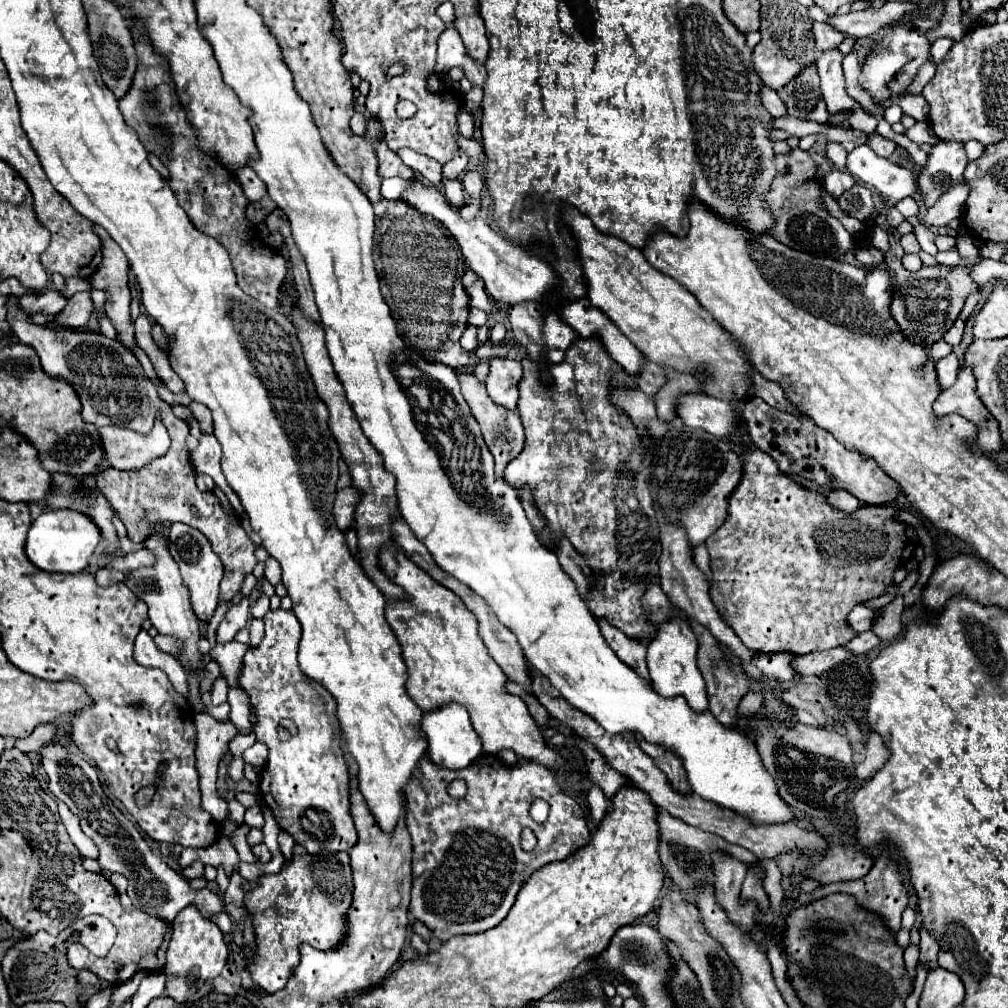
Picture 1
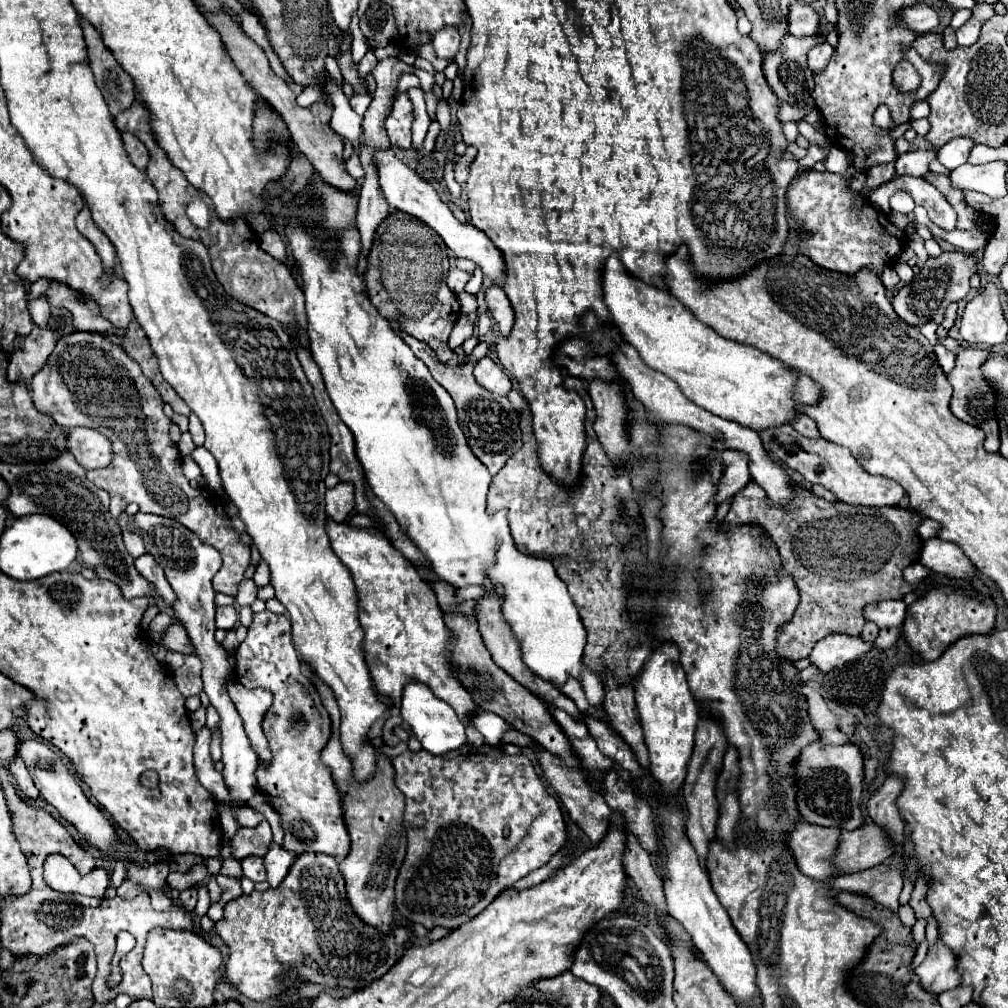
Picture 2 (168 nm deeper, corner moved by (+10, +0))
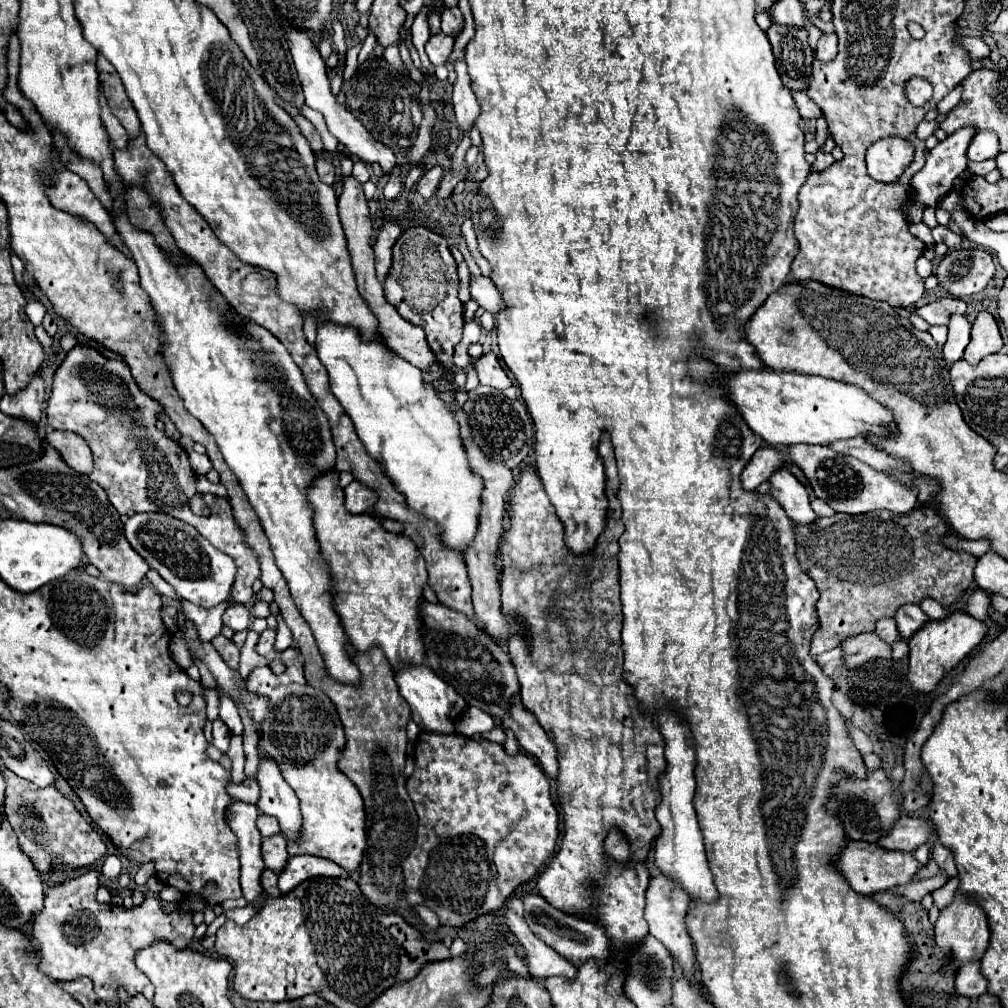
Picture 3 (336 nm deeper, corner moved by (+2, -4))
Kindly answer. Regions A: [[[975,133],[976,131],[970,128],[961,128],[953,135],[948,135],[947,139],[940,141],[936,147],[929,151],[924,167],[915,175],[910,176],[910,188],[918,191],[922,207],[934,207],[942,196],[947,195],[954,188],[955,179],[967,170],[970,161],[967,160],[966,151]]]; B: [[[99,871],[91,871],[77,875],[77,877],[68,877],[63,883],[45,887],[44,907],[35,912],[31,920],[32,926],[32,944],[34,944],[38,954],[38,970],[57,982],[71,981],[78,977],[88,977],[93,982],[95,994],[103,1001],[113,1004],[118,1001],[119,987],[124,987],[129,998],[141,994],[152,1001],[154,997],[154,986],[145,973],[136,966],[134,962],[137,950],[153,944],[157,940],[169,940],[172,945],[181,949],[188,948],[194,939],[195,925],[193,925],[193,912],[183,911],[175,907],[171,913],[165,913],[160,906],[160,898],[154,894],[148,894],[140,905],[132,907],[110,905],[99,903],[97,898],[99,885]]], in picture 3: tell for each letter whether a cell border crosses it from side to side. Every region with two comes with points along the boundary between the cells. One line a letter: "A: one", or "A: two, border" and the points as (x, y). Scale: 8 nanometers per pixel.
A: one
B: one

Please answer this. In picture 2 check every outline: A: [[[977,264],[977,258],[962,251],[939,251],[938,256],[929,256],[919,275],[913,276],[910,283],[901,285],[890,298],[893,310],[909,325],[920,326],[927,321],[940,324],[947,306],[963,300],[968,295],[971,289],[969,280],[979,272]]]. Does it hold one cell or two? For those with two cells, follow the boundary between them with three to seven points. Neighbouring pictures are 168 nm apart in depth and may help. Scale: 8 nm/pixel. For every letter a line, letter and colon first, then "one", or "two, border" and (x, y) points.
A: one

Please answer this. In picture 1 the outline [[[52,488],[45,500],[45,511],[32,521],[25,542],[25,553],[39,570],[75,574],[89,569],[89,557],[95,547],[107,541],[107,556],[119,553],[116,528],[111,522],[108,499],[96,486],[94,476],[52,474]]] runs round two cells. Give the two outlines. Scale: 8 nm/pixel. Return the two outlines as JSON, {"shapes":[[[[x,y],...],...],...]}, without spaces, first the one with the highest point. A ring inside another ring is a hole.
{"shapes":[[[[59,473],[52,474],[52,488],[49,489],[48,496],[45,500],[46,510],[77,510],[80,514],[85,514],[91,518],[92,522],[96,523],[99,527],[100,534],[102,535],[104,545],[107,541],[107,556],[119,553],[120,544],[118,543],[118,536],[116,528],[111,522],[112,512],[108,499],[103,496],[102,492],[96,486],[94,476],[69,476]]],[[[46,510],[32,521],[25,542],[25,553],[39,570],[75,574],[89,569],[89,557],[103,543],[99,527],[91,518],[77,510]]]]}

